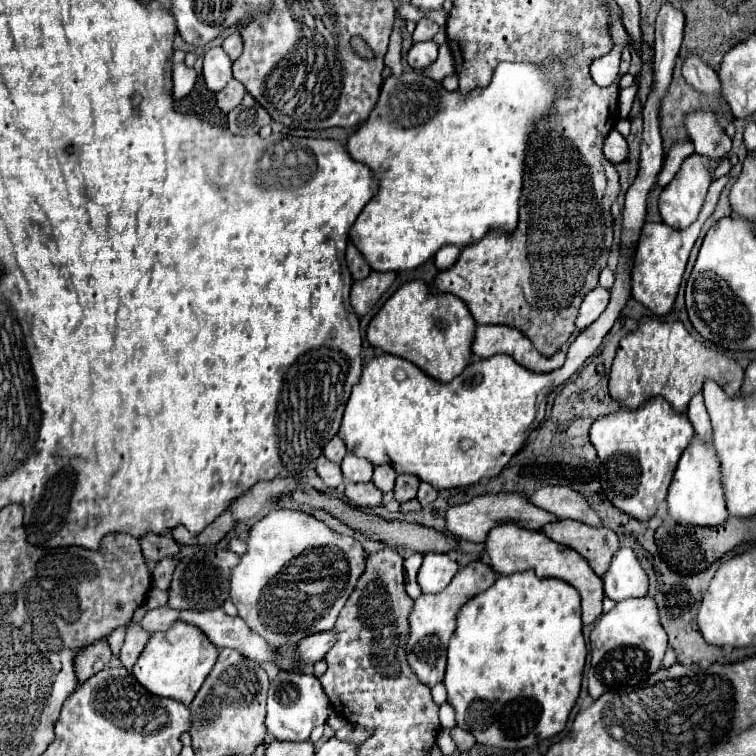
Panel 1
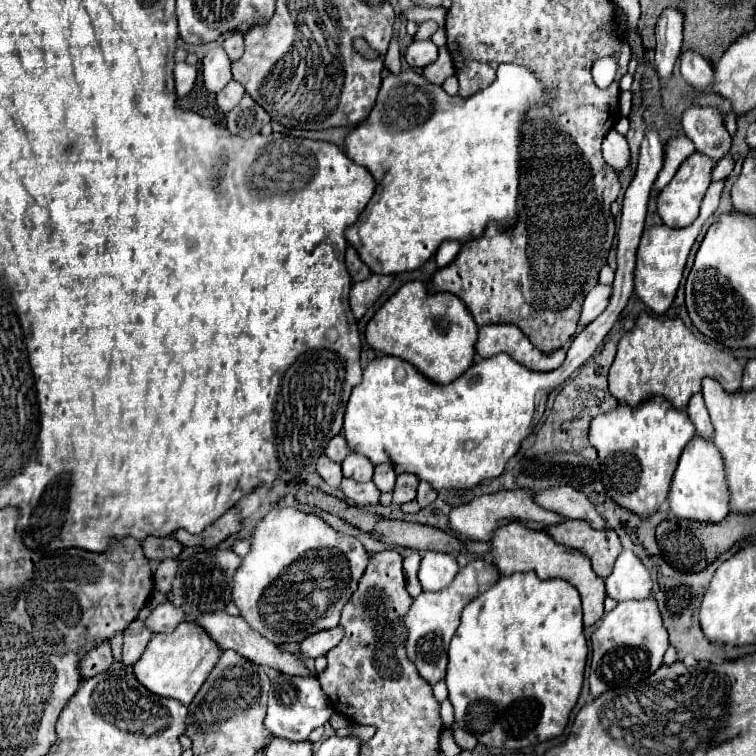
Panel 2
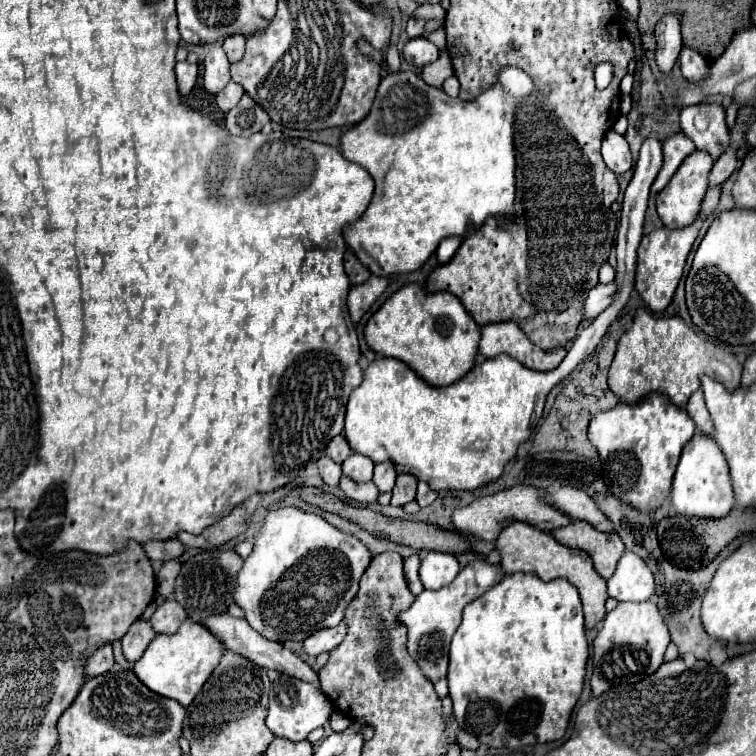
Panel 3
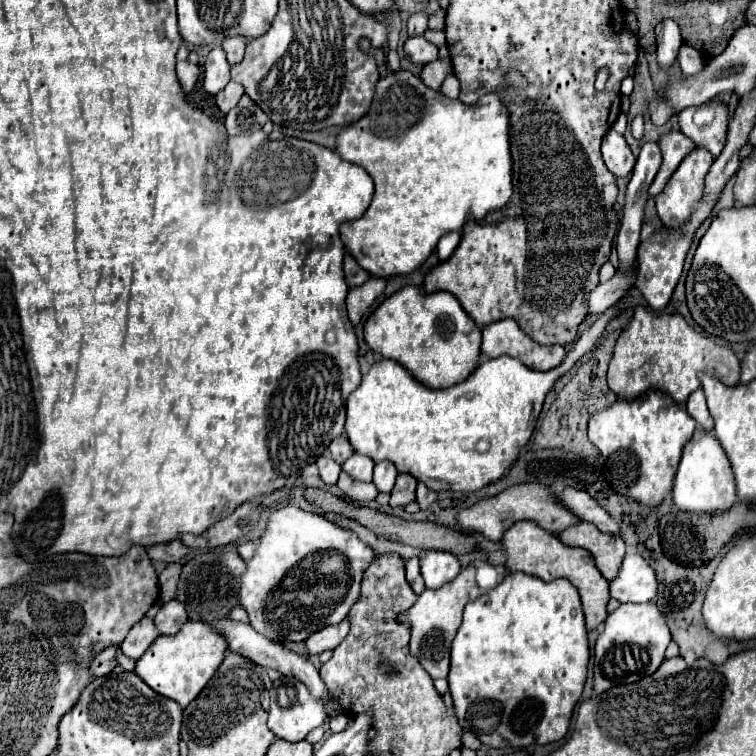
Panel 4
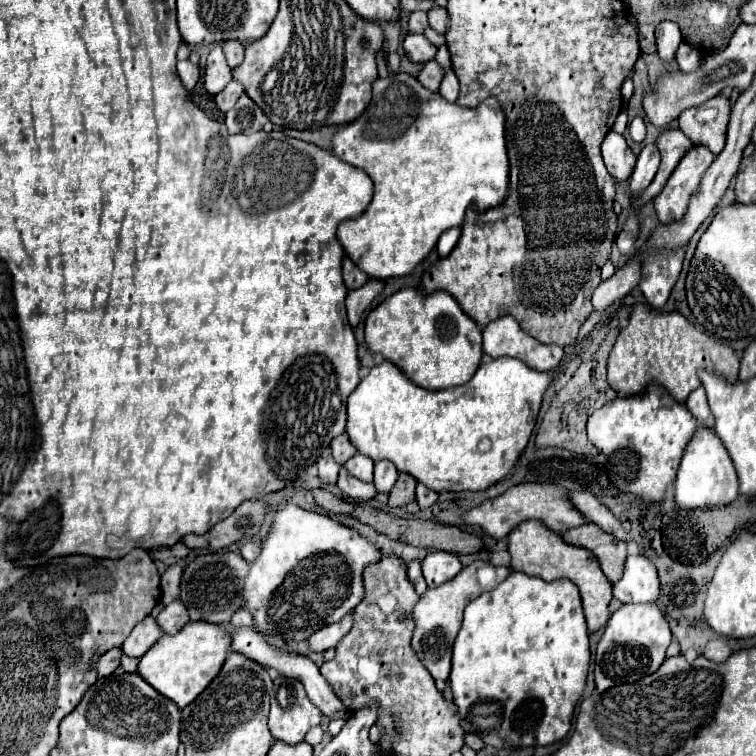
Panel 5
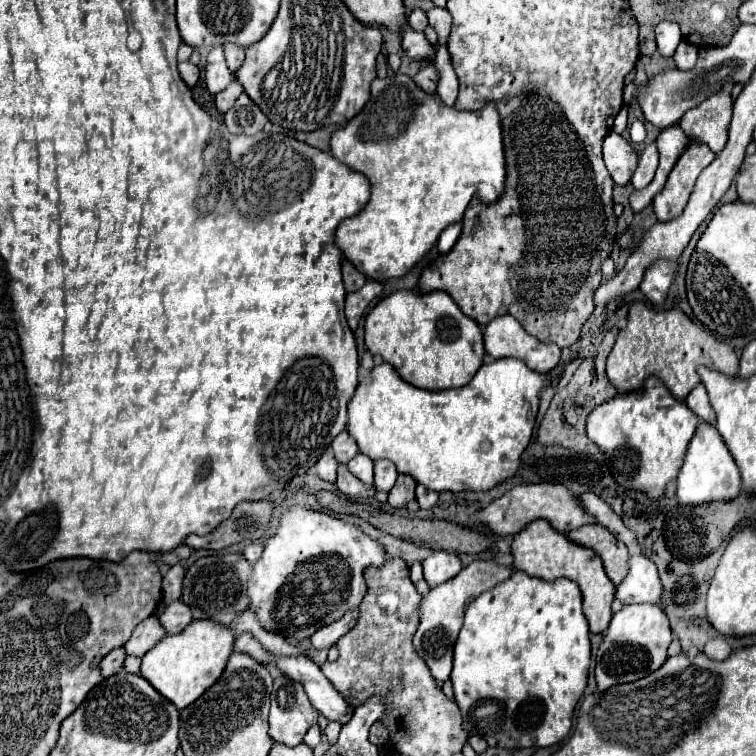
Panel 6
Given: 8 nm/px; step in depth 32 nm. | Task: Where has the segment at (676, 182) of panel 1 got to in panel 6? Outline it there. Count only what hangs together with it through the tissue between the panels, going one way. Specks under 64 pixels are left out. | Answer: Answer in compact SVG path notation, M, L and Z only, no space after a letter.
M690 140L690 144L670 170L666 186L652 200L654 214L660 222L668 222L684 212L698 174L714 160L714 156L716 154L706 144Z

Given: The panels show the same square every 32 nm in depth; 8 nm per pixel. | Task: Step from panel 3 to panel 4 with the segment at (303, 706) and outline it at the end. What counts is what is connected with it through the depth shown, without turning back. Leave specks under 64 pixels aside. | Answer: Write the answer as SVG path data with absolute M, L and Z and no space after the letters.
M280 676L278 680L274 680L272 686L272 696L270 696L270 716L268 716L268 728L272 730L272 734L280 740L286 742L300 742L306 738L306 734L316 728L322 726L322 722L326 720L326 710L324 706L314 700L308 692L308 688L294 678L286 678Z

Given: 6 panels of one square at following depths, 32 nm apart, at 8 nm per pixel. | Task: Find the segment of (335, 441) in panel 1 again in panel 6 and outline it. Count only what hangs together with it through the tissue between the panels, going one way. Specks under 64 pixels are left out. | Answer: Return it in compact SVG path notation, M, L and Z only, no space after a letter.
M340 432L340 434L334 438L332 450L334 450L334 454L336 454L336 460L342 462L342 464L350 462L350 460L360 452L360 450L358 450L358 444L354 442L354 438L352 438L348 432Z

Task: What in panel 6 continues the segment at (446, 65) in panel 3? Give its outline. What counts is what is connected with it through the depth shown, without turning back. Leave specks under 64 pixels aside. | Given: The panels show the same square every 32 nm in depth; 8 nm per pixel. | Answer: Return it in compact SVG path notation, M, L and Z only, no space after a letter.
M428 64L426 68L422 68L416 76L414 76L418 88L422 88L424 92L428 94L434 94L436 92L436 82L438 82L438 72L434 68L434 64Z

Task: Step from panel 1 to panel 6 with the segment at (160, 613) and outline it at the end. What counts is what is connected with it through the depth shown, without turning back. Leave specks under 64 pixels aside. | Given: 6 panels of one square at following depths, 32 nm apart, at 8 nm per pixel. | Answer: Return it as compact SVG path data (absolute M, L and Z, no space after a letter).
M176 600L160 614L160 622L168 634L178 634L192 622L192 612L182 600Z

